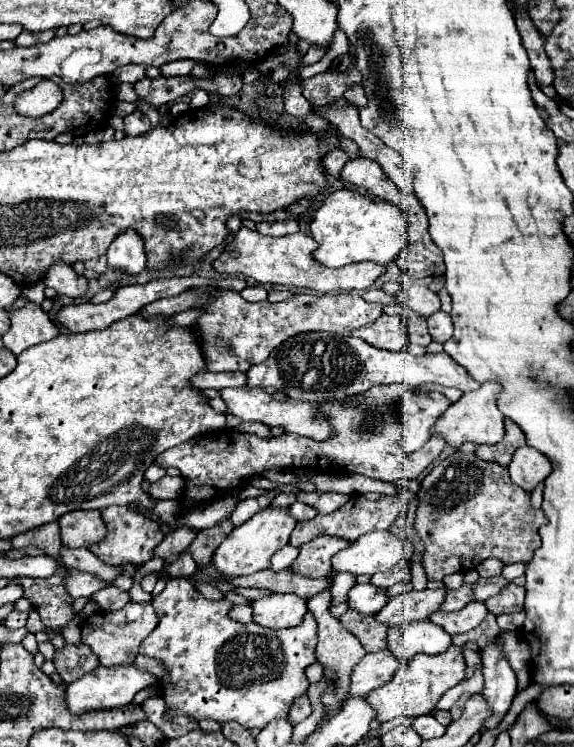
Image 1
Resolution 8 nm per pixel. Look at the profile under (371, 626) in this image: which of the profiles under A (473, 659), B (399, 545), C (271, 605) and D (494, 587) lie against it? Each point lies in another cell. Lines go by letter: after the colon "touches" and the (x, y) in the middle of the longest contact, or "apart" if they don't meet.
A: apart
B: apart
C: apart
D: apart

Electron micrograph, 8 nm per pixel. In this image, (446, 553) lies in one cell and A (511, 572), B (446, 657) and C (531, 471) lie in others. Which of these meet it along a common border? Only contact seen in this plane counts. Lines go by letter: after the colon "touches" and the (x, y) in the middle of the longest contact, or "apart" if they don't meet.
A: touches (515, 562)
B: apart
C: touches (515, 482)

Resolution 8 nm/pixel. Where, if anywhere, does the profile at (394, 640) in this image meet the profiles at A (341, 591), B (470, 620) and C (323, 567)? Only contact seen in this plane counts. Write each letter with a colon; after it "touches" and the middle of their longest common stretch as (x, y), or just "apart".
A: apart
B: touches (440, 626)
C: apart

